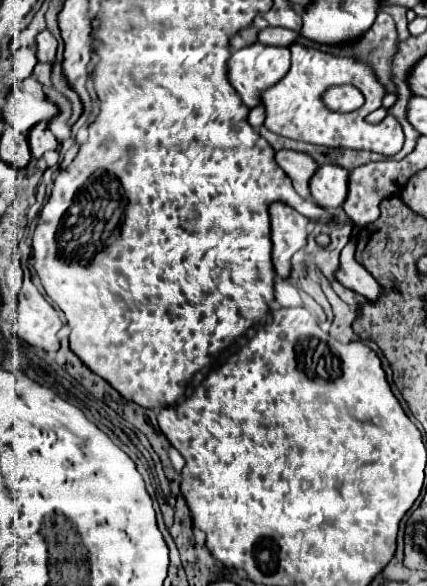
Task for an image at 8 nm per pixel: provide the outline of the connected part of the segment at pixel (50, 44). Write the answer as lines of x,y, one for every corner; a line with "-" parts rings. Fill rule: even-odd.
42,30
40,34
36,34
36,58
38,58
38,62
52,64
54,56
56,56
56,46
58,46
58,42
50,30

